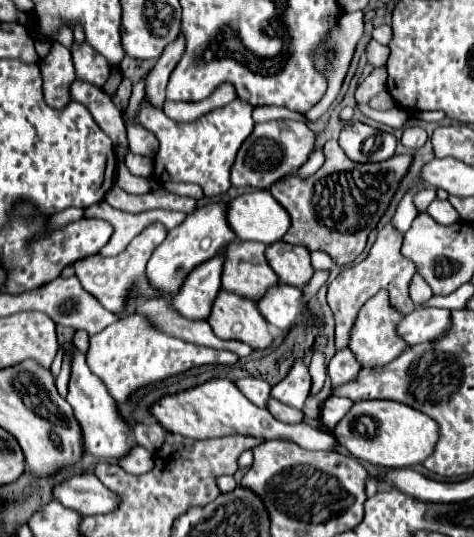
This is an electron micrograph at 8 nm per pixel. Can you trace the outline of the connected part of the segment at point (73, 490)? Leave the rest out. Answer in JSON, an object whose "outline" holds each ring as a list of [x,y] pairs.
{"outline":[[[77,473],[53,487],[53,497],[79,515],[103,515],[115,509],[119,497],[111,493],[93,473]]]}

